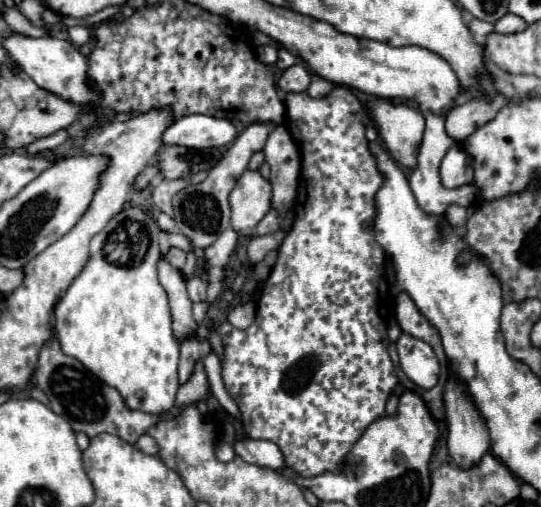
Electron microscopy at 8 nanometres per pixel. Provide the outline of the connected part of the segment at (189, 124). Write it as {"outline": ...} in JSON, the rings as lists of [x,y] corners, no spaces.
{"outline":[[[191,114],[173,122],[165,130],[165,144],[187,148],[221,148],[235,140],[237,128],[227,118]]]}

